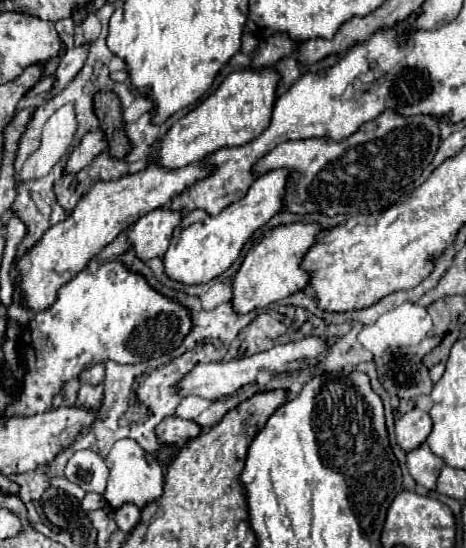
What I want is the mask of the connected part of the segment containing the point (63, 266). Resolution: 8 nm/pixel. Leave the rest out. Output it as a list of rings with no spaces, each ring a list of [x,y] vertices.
[[[203,163],[187,165],[175,171],[149,165],[135,175],[123,175],[115,181],[99,181],[99,185],[93,185],[87,197],[83,197],[73,209],[73,213],[59,225],[53,225],[37,241],[37,245],[17,261],[19,293],[23,297],[23,305],[33,311],[47,309],[47,305],[55,301],[57,289],[71,281],[71,277],[75,277],[79,271],[83,271],[87,261],[95,257],[105,245],[109,245],[121,231],[125,231],[139,217],[167,205],[175,193],[181,193],[187,185],[193,185],[199,181],[199,177],[205,175],[207,169],[203,169]]]

